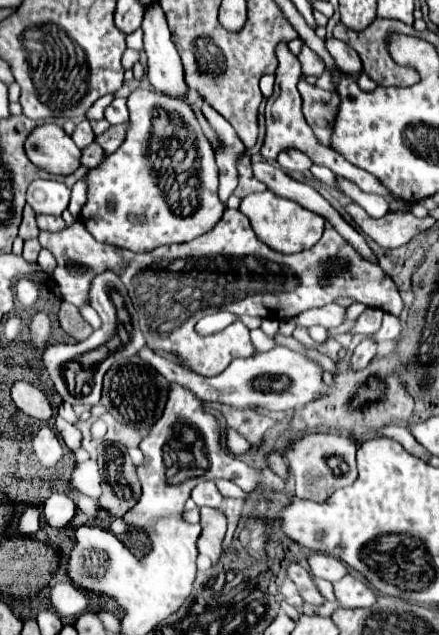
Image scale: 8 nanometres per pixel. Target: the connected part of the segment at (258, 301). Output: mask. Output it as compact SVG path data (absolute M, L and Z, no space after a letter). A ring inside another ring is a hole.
M226 209L212 231L190 243L164 245L148 253L132 253L116 245L100 243L80 221L58 233L42 231L38 239L56 259L56 267L48 271L48 275L58 283L64 301L76 307L90 305L88 291L92 287L92 271L114 271L130 293L146 345L150 349L172 353L184 369L202 377L218 375L232 359L249 357L256 351L249 331L241 321L232 323L220 333L200 337L194 331L194 325L212 311L226 309L236 315L292 319L302 311L332 303L334 297L340 295L396 317L402 311L402 299L394 281L378 265L364 261L338 231L334 231L334 227L326 227L322 239L314 247L294 255L264 245L254 235L250 221L238 209ZM322 275L332 279L330 289L318 287Z

